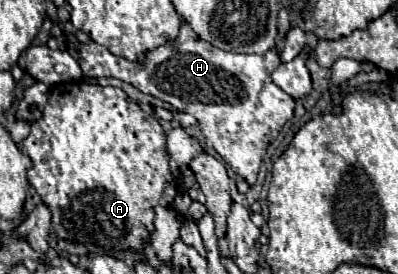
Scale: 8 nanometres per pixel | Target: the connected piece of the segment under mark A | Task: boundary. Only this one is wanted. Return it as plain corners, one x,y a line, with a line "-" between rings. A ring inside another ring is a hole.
68,82
50,92
42,118
32,124
22,148
32,158
28,180
52,212
52,230
58,238
74,244
94,244
100,250
144,252
144,244
154,234
154,208
172,206
178,188
168,166
166,136
158,118
146,114
124,90
114,86

